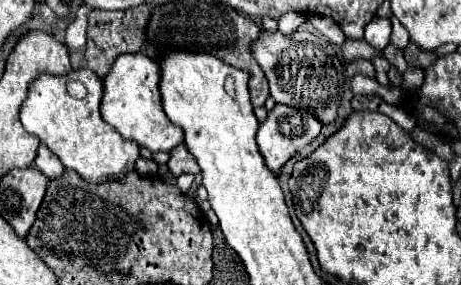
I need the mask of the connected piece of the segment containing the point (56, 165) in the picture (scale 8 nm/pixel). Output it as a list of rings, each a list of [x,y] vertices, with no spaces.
[[[41,145],[39,151],[37,151],[35,165],[37,165],[37,169],[39,169],[41,173],[47,175],[47,179],[61,177],[63,171],[65,171],[65,165],[59,161],[59,157],[57,157],[53,151],[49,151],[47,147],[43,147],[43,145]]]

